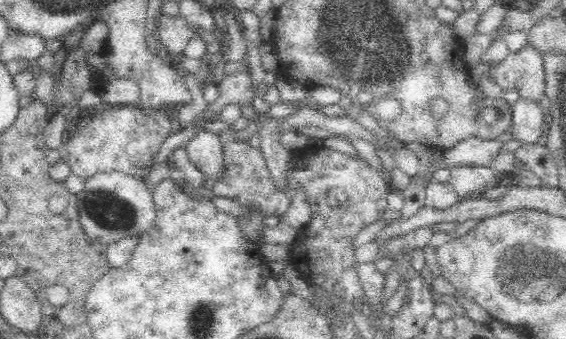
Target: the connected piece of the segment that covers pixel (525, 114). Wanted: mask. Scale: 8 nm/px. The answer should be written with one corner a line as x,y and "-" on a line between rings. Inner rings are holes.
519,99
512,108
512,120
509,126
509,137
519,141
522,146
537,144
543,133
547,115
539,104

